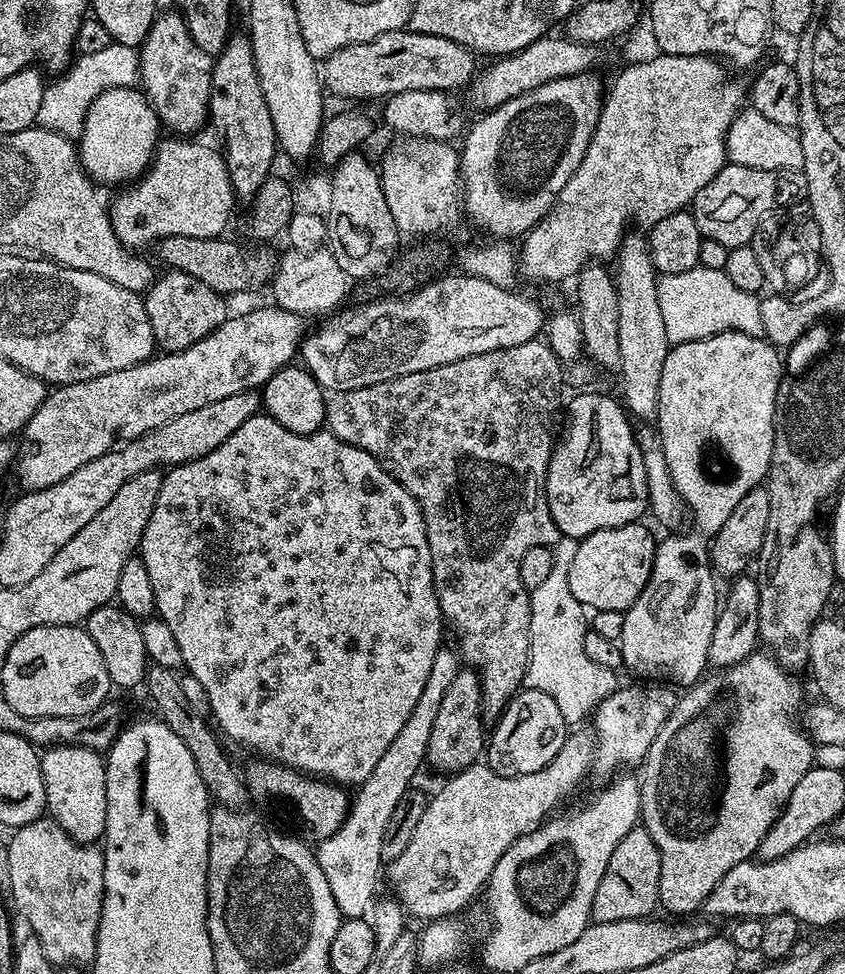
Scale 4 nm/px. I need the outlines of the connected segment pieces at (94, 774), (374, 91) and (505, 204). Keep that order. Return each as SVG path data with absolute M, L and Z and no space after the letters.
M58 744L49 747L40 757L40 769L46 790L46 808L51 819L56 820L66 830L68 836L80 844L96 844L103 837L106 826L106 770L105 757L99 751L84 748L78 744Z
M401 30L378 34L370 42L358 42L350 46L342 46L334 54L323 57L322 60L322 83L329 93L341 96L344 100L374 100L387 98L394 94L402 94L406 90L438 90L439 92L451 93L452 88L460 88L466 85L477 75L477 53L471 48L462 46L450 38L438 38L434 34L418 34Z
M587 71L576 76L556 77L485 111L485 116L467 129L464 148L459 149L462 208L467 219L469 216L482 231L489 232L489 237L523 237L551 210L562 194L562 186L570 182L570 174L578 170L600 117L602 88L600 92L600 80L592 75Z

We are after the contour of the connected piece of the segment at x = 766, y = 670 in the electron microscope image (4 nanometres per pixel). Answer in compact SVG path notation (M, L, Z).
M764 650L751 652L745 660L729 668L709 671L707 675L697 680L685 691L688 692L685 696L681 695L677 699L675 710L670 714L670 718L666 718L662 730L658 730L658 738L654 738L654 742L650 742L650 750L638 768L640 820L643 828L650 834L650 838L654 838L654 846L658 846L658 854L662 862L662 870L658 878L659 907L673 912L673 914L668 913L673 917L687 917L684 916L687 912L697 911L699 913L714 890L714 886L718 886L718 882L722 882L724 875L743 860L751 860L759 853L762 838L766 838L772 823L783 812L784 803L790 798L790 794L794 794L794 786L798 786L802 774L806 774L814 766L815 760L812 759L816 756L815 750L817 751L814 741L807 732L798 727L797 717L796 720L792 717L796 712L796 707L800 704L800 684L792 676L795 675L789 674L781 668L777 660Z

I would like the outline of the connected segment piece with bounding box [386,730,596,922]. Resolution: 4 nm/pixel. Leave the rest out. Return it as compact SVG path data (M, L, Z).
M584 730L569 731L566 742L562 746L562 750L558 750L558 754L546 766L542 766L542 770L534 770L534 774L522 774L521 776L503 776L488 767L487 763L477 762L464 768L460 772L449 775L448 780L434 795L429 799L426 810L422 814L422 819L418 821L417 828L414 829L414 838L410 838L410 846L406 846L406 850L402 850L402 854L398 854L398 858L394 858L386 868L386 880L392 883L395 899L400 901L405 913L409 917L417 916L420 922L431 922L433 920L442 920L453 917L455 914L460 914L464 907L475 898L476 895L485 891L490 874L494 870L494 866L498 866L498 858L502 858L502 854L506 854L506 850L510 850L510 846L518 838L522 838L527 832L533 832L535 828L539 828L541 824L545 823L557 811L556 803L559 802L563 796L568 796L572 792L572 787L583 778L584 775L589 775L592 767L592 760L596 757L596 737L591 731L580 732Z

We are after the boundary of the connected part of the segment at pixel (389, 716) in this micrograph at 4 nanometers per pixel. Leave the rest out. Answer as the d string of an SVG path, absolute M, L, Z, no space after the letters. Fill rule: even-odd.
M257 414L250 417L246 422L242 422L242 426L238 426L238 430L234 430L234 434L230 434L230 438L226 438L226 442L222 442L222 446L210 450L210 454L185 464L169 467L163 473L158 490L158 502L154 502L154 514L150 514L150 522L146 522L146 530L140 539L138 555L150 573L150 582L154 586L156 612L159 619L164 620L166 626L170 626L174 639L178 641L178 647L182 649L186 672L202 682L202 690L208 699L208 712L215 727L225 737L228 735L234 743L241 744L242 747L256 752L252 754L257 757L274 760L278 764L286 765L287 768L295 768L297 772L303 772L317 778L331 778L344 786L349 786L348 784L358 786L366 778L370 778L374 766L378 766L378 758L382 758L382 754L386 754L386 746L390 746L390 742L394 742L394 738L398 738L398 730L402 730L406 718L410 718L414 706L418 703L418 697L422 695L422 690L426 686L426 678L430 678L430 666L434 663L434 654L438 654L438 650L442 647L440 635L446 632L446 621L438 606L436 587L432 577L430 542L426 538L426 522L422 518L420 503L412 497L410 490L406 490L406 486L402 486L402 482L395 480L366 450L362 450L350 442L344 442L333 432L321 430L303 436L296 434L294 430L288 430L286 426L282 426L282 422L278 422L273 416Z

